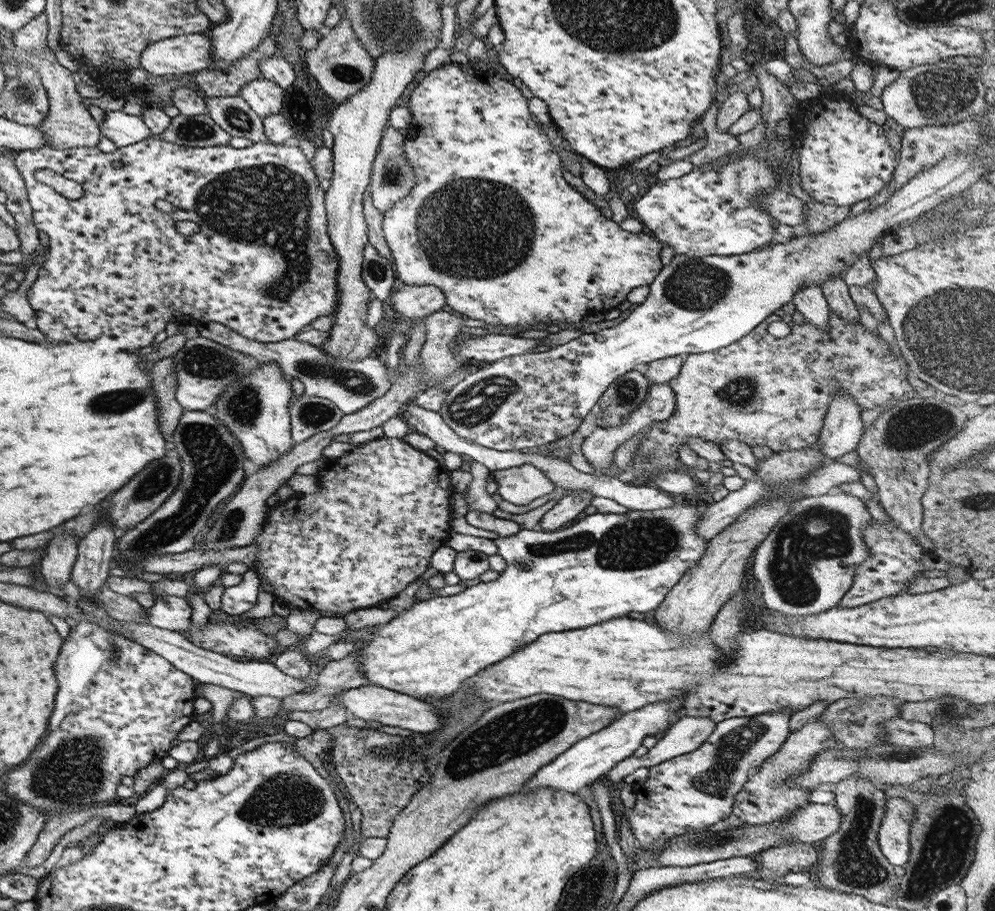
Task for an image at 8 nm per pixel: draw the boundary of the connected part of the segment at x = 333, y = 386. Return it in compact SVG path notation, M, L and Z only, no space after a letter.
M204 322L202 326L196 327L200 336L250 355L259 363L276 361L280 365L282 373L302 381L304 394L327 398L330 402L339 406L345 415L366 408L366 405L370 404L372 400L380 398L382 394L386 394L386 391L391 387L386 364L384 365L380 358L375 355L362 357L362 359L348 359L328 355L328 353L324 353L322 345L316 346L298 341L298 339L286 339L280 342L248 340L242 334L230 330L224 324L218 324L218 322Z

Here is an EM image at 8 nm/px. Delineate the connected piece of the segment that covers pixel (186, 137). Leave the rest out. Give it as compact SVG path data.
M183 116L171 120L170 126L162 134L152 135L168 142L187 147L228 145L231 136L210 116Z

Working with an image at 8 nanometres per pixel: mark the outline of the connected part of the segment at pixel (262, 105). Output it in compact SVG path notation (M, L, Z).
M256 78L242 86L242 97L249 108L262 120L268 116L283 113L284 91L276 82L266 78Z

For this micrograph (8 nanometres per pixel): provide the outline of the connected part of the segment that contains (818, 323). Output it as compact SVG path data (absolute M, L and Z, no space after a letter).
M808 286L794 294L795 310L798 310L810 324L828 332L830 330L830 309L820 286Z

